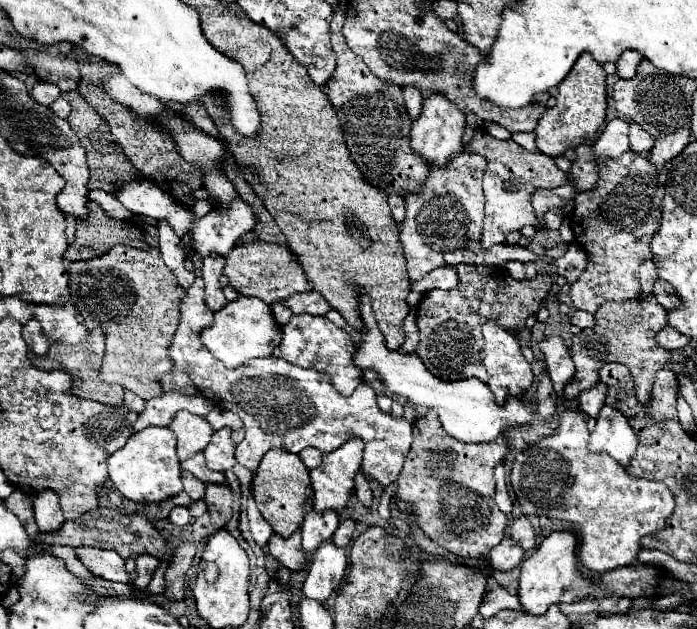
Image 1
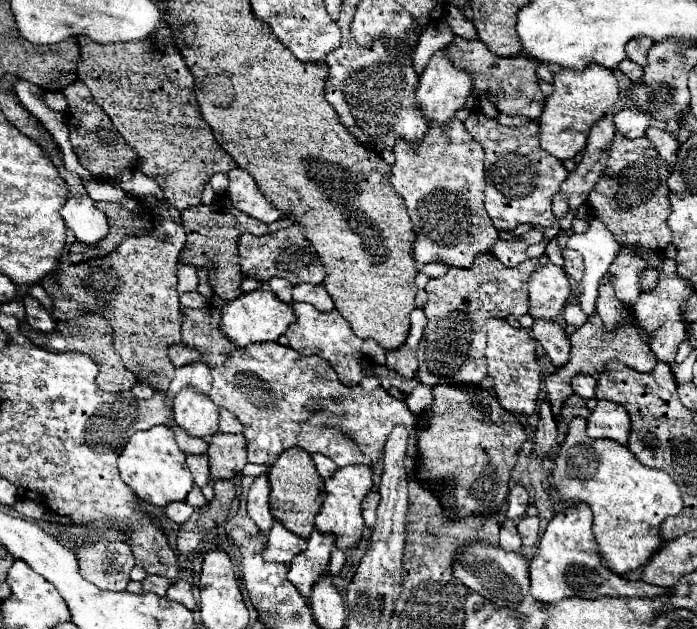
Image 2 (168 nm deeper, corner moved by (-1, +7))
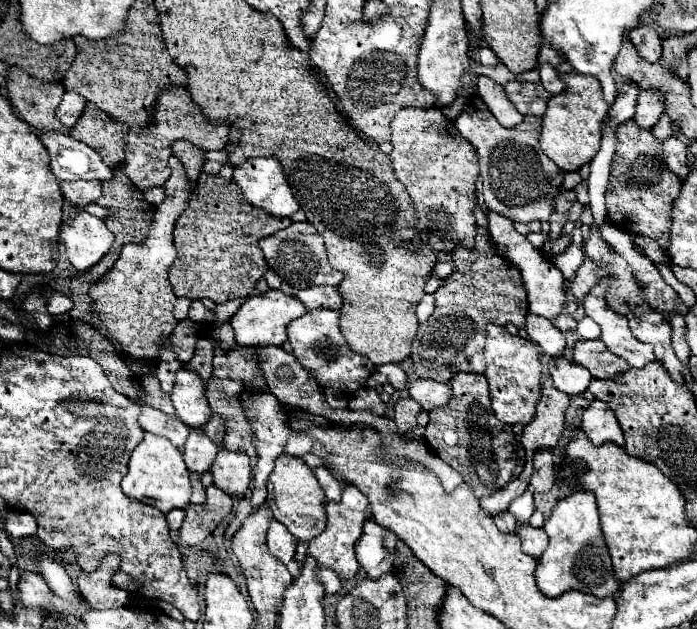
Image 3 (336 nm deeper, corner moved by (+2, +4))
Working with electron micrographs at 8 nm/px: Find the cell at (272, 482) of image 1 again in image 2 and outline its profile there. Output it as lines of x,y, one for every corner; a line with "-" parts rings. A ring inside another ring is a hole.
290,448
284,450
274,466
268,472
270,478
270,510
274,518
284,524
290,532
308,538
314,530
314,518
316,512
320,512
320,504
324,502
324,480
320,480
320,474
316,472
316,466
312,464
312,458
302,448

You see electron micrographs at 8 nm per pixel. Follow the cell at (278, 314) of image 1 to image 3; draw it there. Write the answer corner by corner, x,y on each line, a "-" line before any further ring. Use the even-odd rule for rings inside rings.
267,271
267,273
265,273
265,279
267,279
267,283
269,283
271,289
279,289
279,291
283,291
283,293
287,293
287,295
293,293
293,289
291,289
285,281
281,281
273,271

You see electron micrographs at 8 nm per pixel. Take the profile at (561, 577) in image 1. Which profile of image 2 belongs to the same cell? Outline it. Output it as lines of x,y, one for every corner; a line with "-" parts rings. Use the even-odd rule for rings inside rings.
580,502
576,506
566,508
556,514
538,544
538,554
530,562
530,582
532,596
540,602
558,602
566,596
584,596
584,598
600,598
600,596
640,596
640,598
660,598
666,594
666,588
646,584
642,580
626,580
614,574
598,554
598,544
592,532
592,512

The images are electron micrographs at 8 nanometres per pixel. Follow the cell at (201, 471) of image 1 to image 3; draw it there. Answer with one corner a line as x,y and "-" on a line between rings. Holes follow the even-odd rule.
139,401
139,405
141,405
141,415
139,415
141,427
153,435
169,439
173,445
177,445
177,449
183,449
191,429
185,423
181,423
177,417
165,415
153,407
147,407
141,401

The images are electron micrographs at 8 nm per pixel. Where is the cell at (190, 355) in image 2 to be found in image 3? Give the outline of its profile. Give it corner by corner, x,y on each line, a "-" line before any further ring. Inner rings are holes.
185,319
175,327
175,331
173,331
173,335
169,335
169,339
171,339
171,351
185,365
195,353
195,343
199,339
197,325
191,323
189,319

